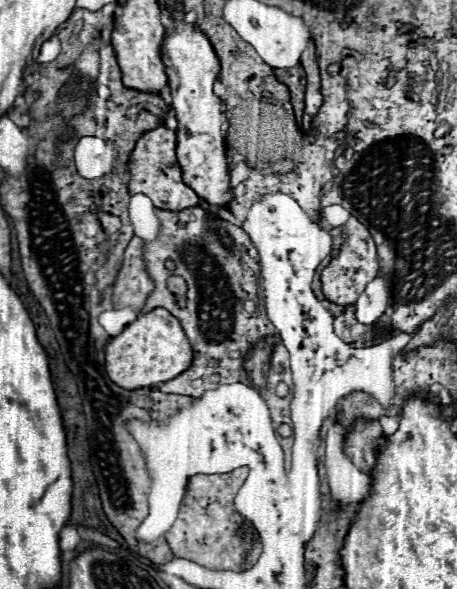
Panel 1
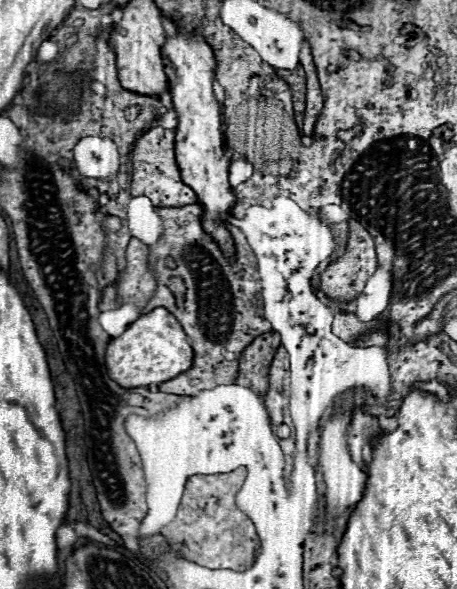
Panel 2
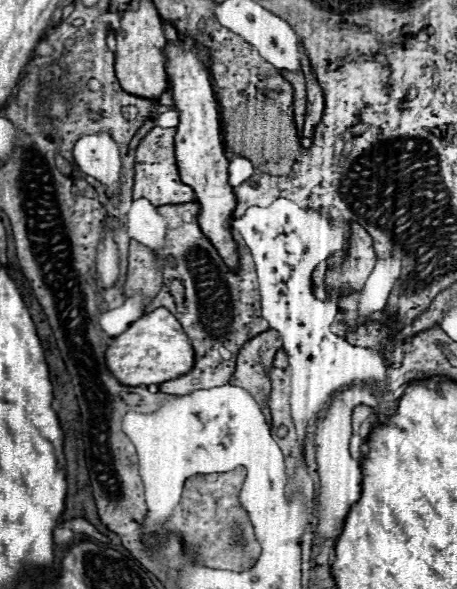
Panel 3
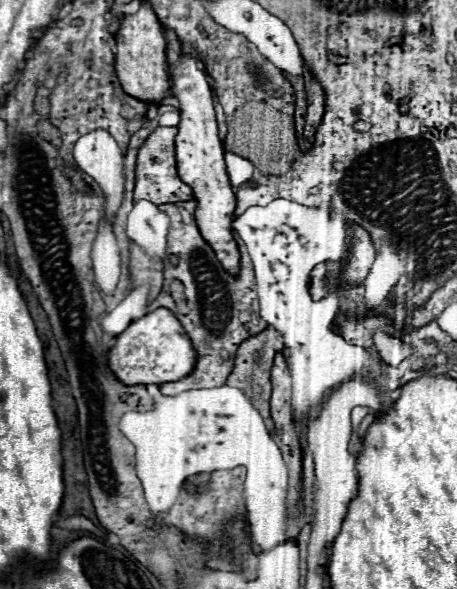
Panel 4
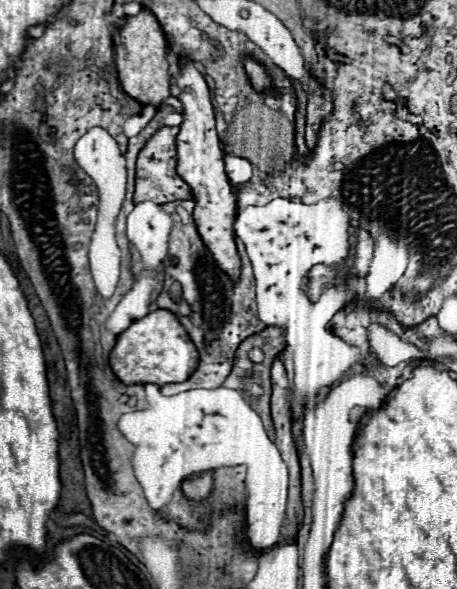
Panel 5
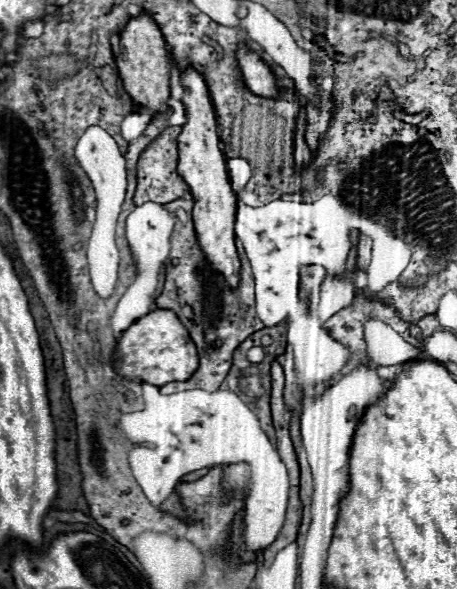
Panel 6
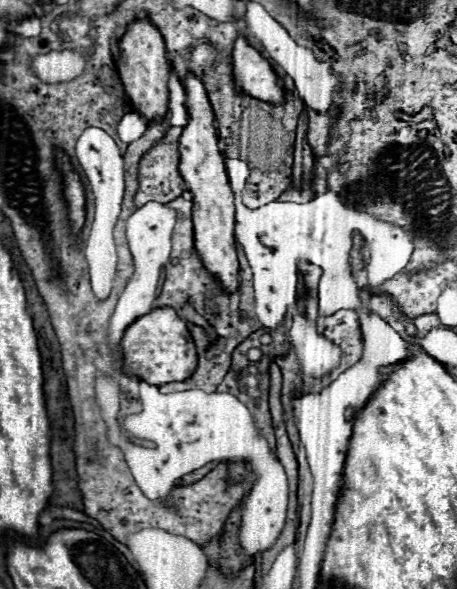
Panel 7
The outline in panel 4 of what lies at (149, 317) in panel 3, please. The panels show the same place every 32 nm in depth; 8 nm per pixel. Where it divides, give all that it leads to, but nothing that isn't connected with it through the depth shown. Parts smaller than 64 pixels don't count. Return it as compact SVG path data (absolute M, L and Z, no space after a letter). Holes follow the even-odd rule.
M158 308L132 322L120 336L116 336L114 346L108 350L108 366L114 376L126 386L164 384L182 380L194 370L196 350L176 316L166 308Z

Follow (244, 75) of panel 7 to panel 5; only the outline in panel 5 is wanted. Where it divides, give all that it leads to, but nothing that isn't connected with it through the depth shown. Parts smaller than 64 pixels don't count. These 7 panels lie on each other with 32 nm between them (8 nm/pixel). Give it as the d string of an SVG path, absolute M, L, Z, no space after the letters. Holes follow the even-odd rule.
M246 60L246 62L244 62L244 68L246 68L246 72L248 72L250 80L252 80L252 86L254 86L256 90L264 92L264 90L270 88L270 78L268 78L264 66L260 66L260 64L254 62L254 60Z

